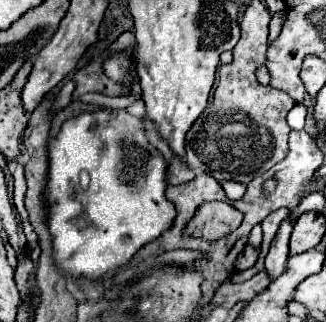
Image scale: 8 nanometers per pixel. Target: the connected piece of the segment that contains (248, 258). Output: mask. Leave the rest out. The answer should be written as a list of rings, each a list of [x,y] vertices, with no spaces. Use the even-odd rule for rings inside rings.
[[[248,244],[248,246],[242,250],[242,254],[236,258],[234,268],[236,268],[236,270],[252,268],[252,266],[256,264],[256,260],[258,260],[258,254],[260,254],[260,250],[256,250],[254,246],[250,246],[250,244]]]

